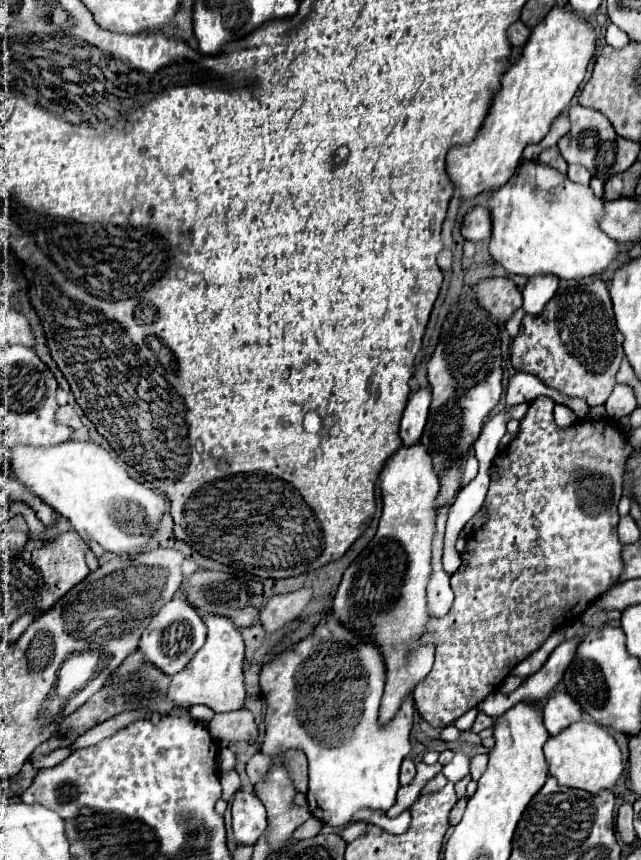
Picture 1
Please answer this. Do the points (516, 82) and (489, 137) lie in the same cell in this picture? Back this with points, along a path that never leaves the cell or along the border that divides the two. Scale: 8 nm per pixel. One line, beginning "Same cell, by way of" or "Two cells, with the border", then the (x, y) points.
Same cell, by way of (510, 114)

